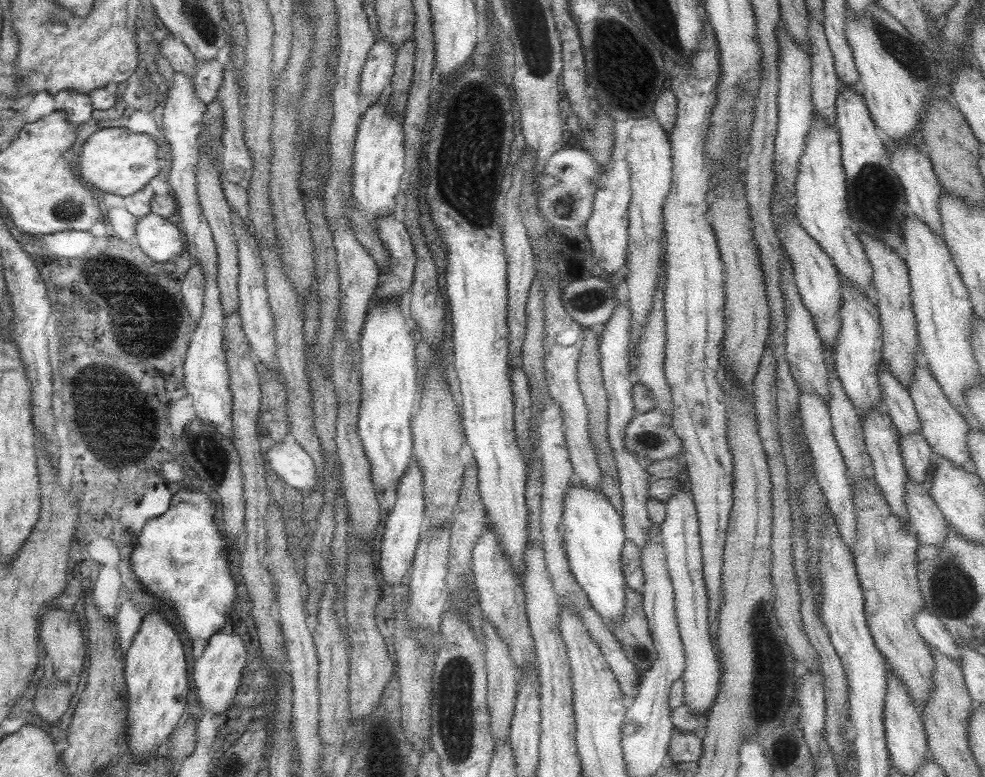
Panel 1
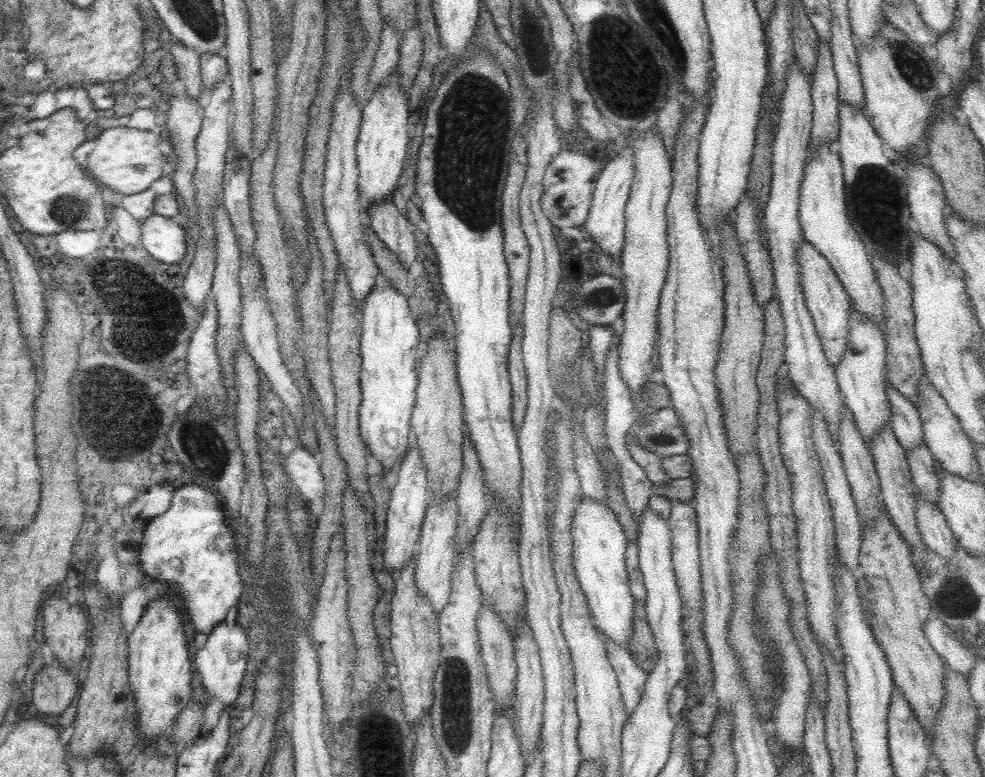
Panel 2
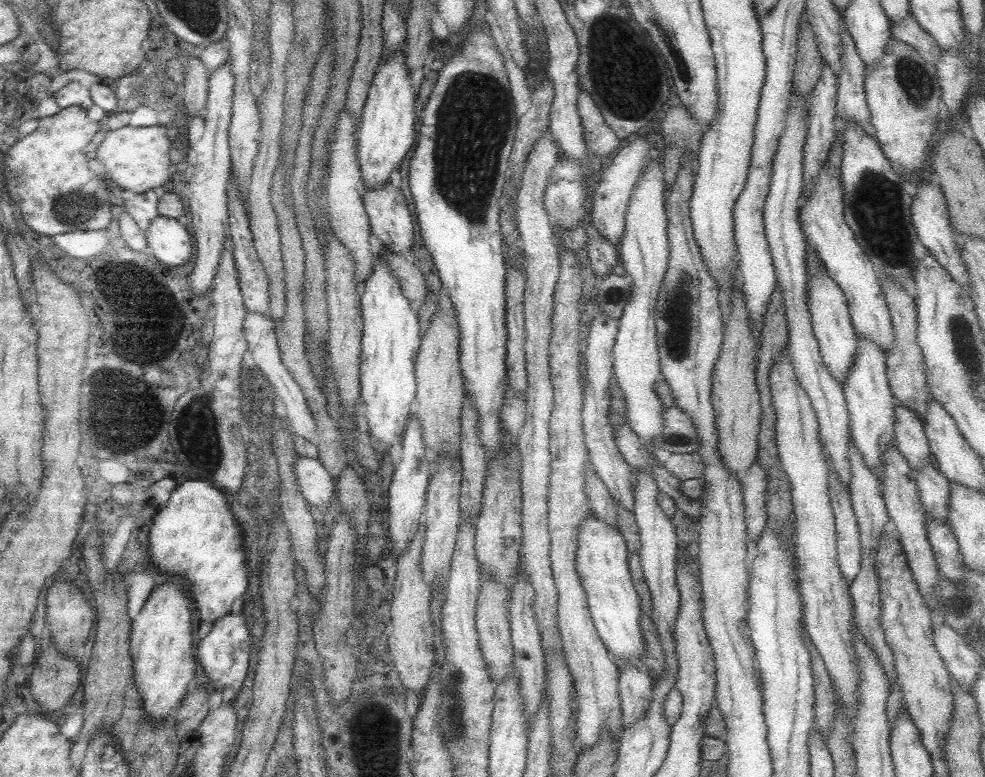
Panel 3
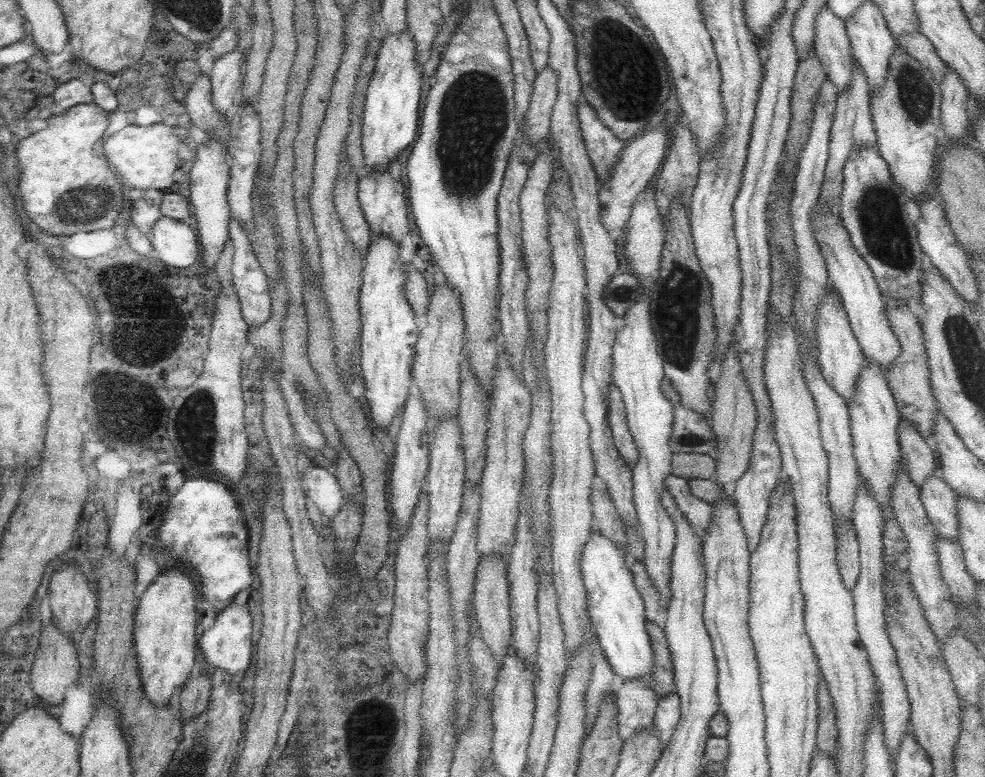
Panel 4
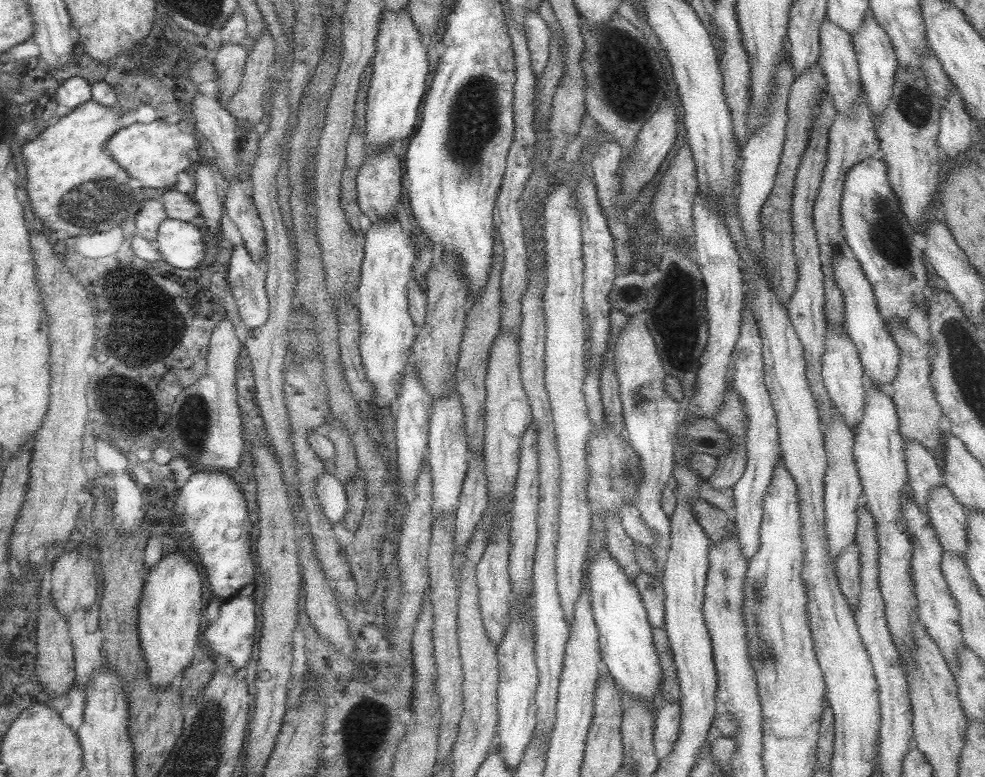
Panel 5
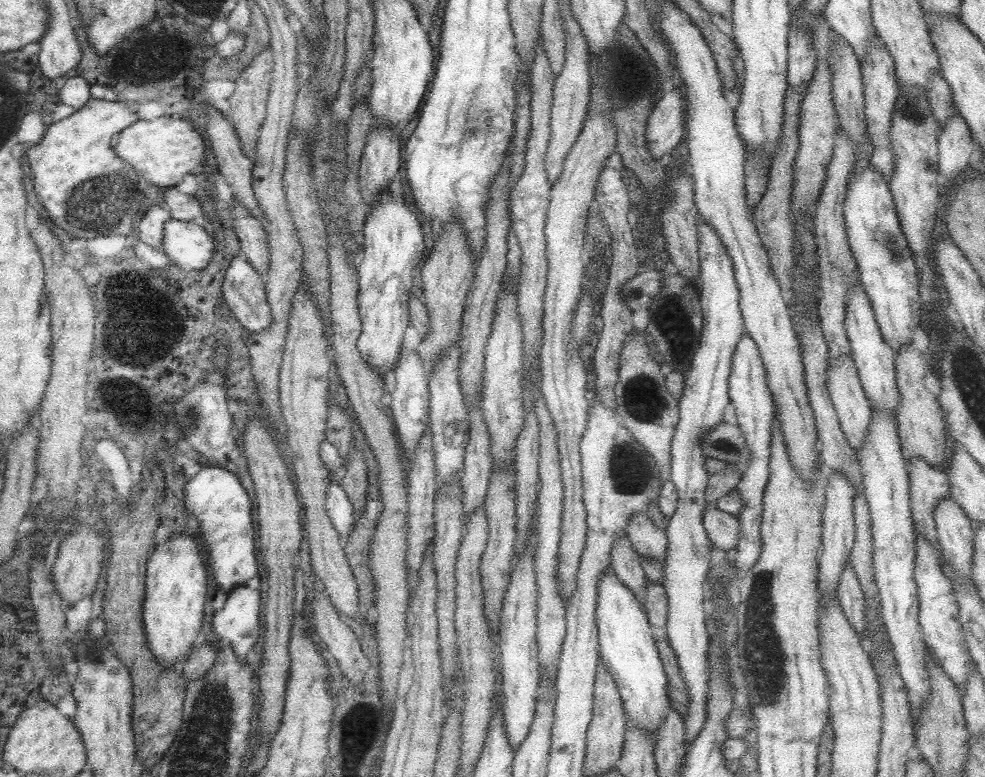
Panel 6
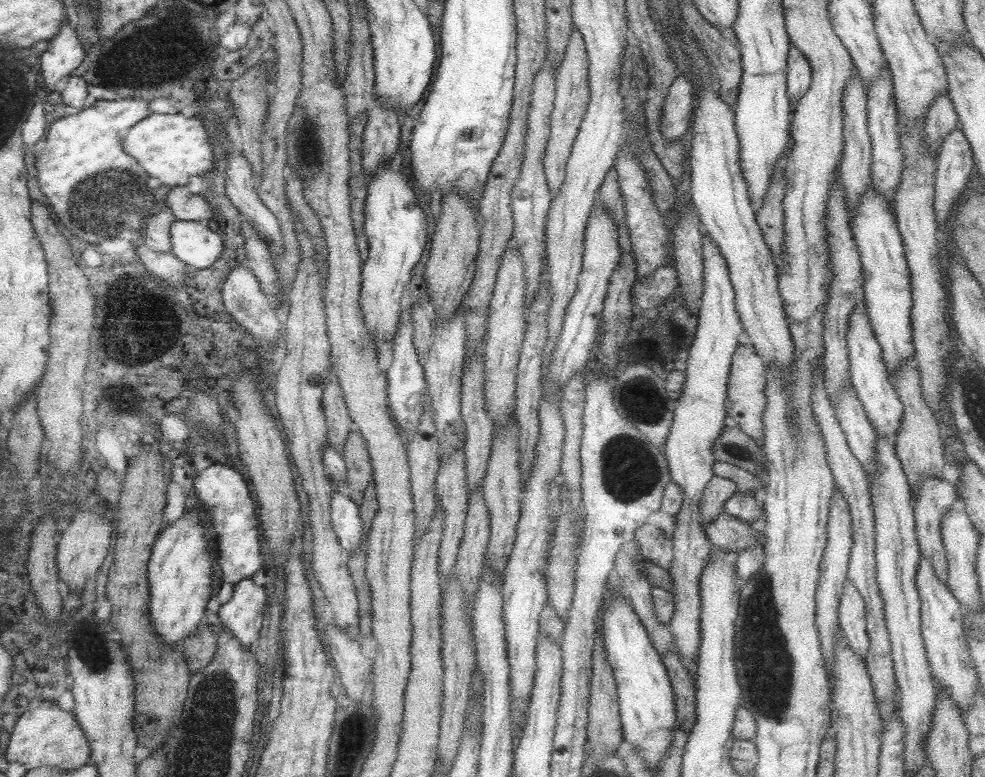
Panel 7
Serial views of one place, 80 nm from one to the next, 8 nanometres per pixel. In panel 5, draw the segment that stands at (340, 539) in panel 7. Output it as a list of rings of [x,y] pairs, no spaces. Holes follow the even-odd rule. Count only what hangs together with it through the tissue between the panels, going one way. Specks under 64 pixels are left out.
[[[323,472],[315,482],[315,495],[323,517],[335,526],[341,524],[347,508],[346,495],[342,483],[335,477]]]

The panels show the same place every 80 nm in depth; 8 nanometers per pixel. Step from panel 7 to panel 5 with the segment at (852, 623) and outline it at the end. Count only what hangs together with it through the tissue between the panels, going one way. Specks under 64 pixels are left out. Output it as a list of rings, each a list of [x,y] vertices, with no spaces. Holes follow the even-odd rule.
[[[850,542],[841,549],[841,552],[834,560],[834,575],[837,579],[837,588],[841,592],[841,596],[847,600],[849,608],[854,614],[855,604],[857,604],[857,596],[859,596],[859,561],[858,548],[854,542]]]

